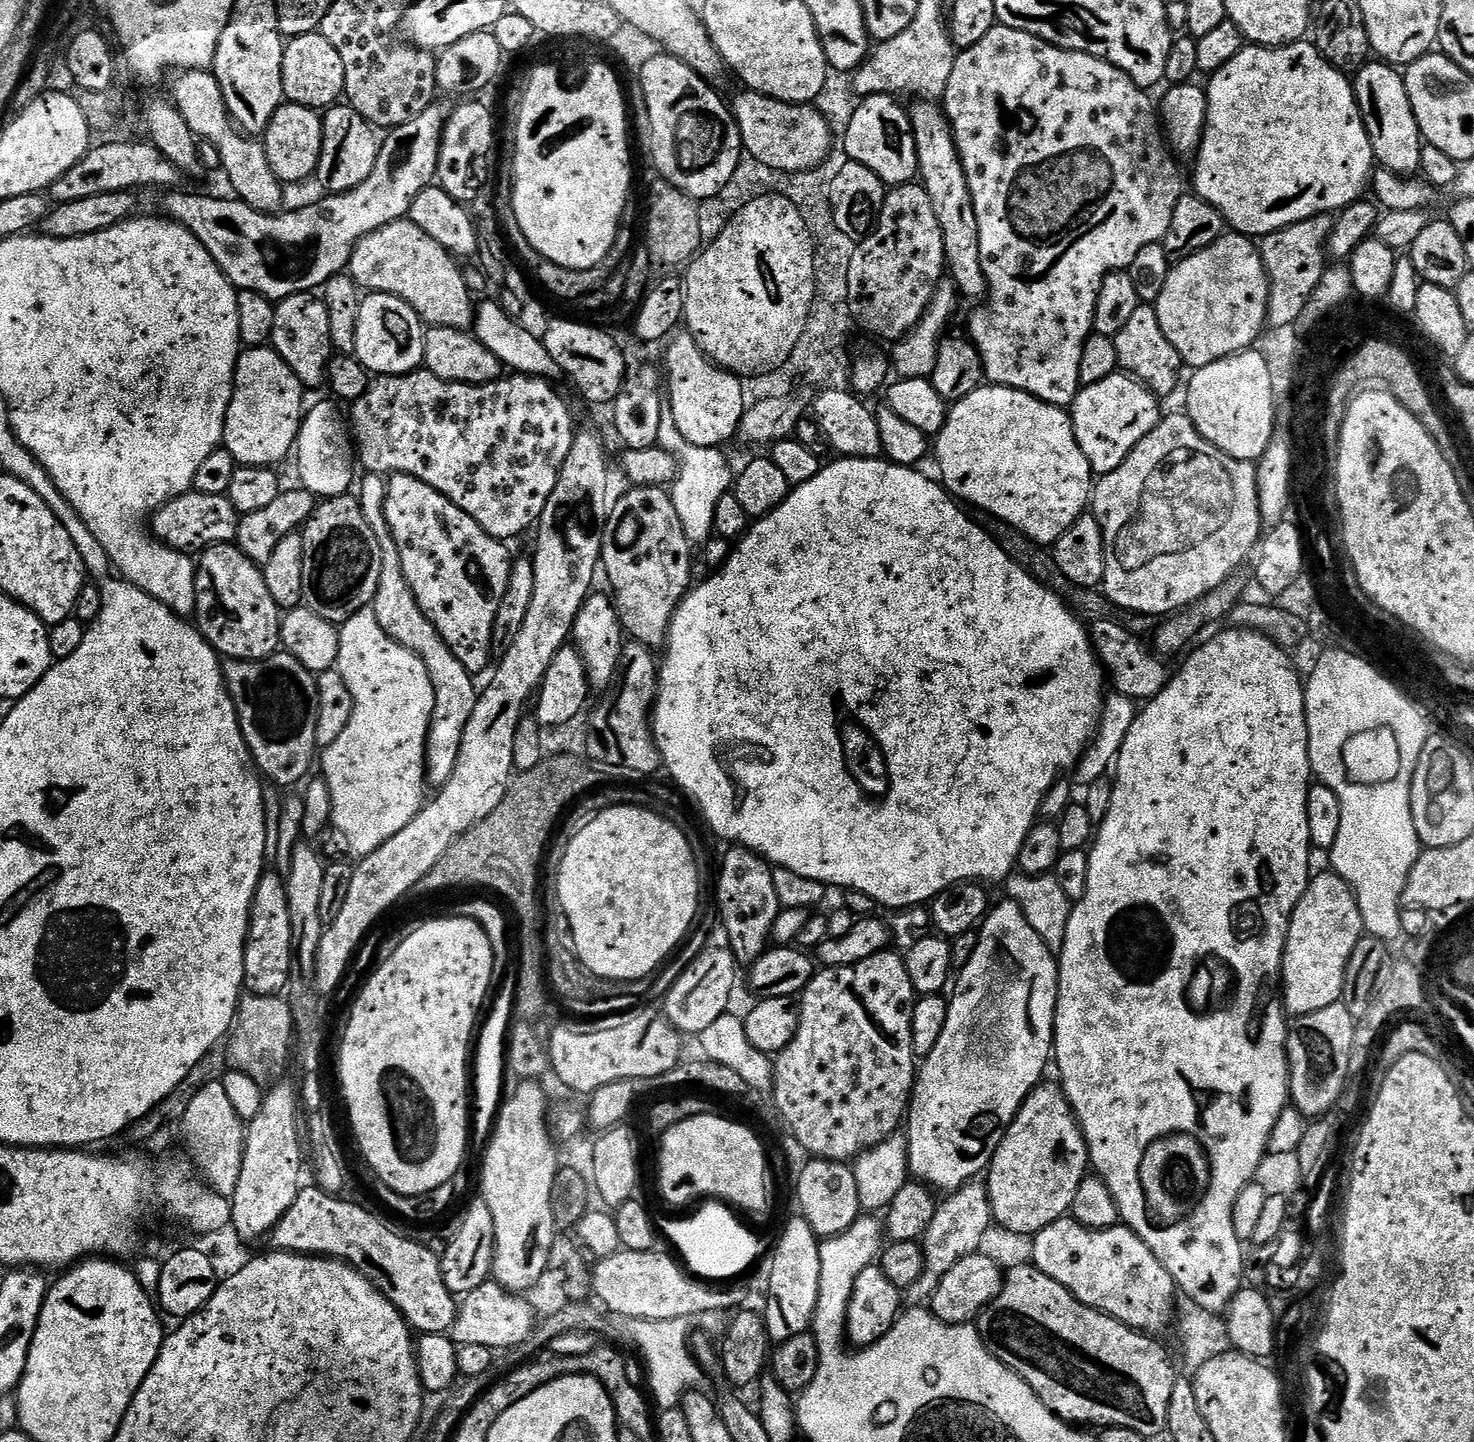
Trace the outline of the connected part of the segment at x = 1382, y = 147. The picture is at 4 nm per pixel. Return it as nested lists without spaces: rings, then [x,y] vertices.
[[[1375,63],[1364,64],[1354,76],[1356,101],[1366,126],[1366,134],[1370,138],[1372,155],[1379,167],[1389,168],[1400,176],[1412,176],[1421,171],[1422,137],[1410,106],[1410,94],[1406,94],[1403,75],[1393,65]]]

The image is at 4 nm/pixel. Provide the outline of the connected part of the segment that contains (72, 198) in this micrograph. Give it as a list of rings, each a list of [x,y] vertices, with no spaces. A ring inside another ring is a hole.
[[[150,142],[144,144],[100,144],[89,148],[81,160],[74,162],[62,178],[47,188],[53,205],[78,202],[82,198],[94,198],[98,194],[141,190],[157,184],[160,190],[168,190],[182,180],[182,173]]]

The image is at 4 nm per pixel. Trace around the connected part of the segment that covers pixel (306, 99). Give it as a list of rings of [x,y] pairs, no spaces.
[[[319,30],[310,34],[293,36],[285,43],[282,58],[282,86],[284,98],[289,104],[327,110],[344,96],[346,70],[342,70],[342,58],[338,50],[326,42]]]

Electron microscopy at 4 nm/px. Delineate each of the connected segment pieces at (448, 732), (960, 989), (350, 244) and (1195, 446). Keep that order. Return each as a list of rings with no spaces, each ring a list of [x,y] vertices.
[[[369,472],[361,475],[358,480],[358,499],[360,509],[362,510],[362,518],[366,518],[366,526],[370,526],[370,530],[374,530],[374,538],[376,539],[376,547],[382,558],[382,570],[378,574],[378,590],[374,594],[370,605],[374,618],[378,620],[378,626],[382,628],[390,636],[394,642],[398,642],[402,646],[406,646],[406,650],[410,650],[414,654],[418,654],[424,659],[428,666],[430,674],[430,682],[434,686],[434,710],[432,711],[432,721],[428,726],[428,746],[424,750],[424,763],[426,765],[426,780],[429,785],[443,786],[450,778],[450,774],[454,774],[454,762],[458,762],[458,750],[462,746],[462,734],[466,730],[466,722],[470,718],[470,714],[476,705],[476,697],[478,695],[478,684],[474,681],[473,673],[466,670],[466,666],[462,666],[462,662],[458,662],[458,658],[454,658],[454,654],[444,642],[442,636],[438,634],[436,627],[422,614],[422,610],[418,606],[418,602],[414,598],[414,592],[410,590],[410,584],[406,582],[406,578],[402,574],[402,566],[398,558],[397,546],[390,534],[386,516],[384,514],[384,502],[386,500],[385,477],[380,476],[377,472]]]
[[[1004,898],[1001,904],[993,903],[988,915],[980,921],[974,939],[976,945],[970,958],[959,969],[951,989],[952,996],[948,1000],[948,1017],[942,1030],[942,1038],[938,1038],[938,1046],[923,1057],[916,1073],[916,1082],[912,1085],[912,1099],[906,1113],[906,1139],[908,1141],[908,1171],[919,1183],[927,1184],[933,1190],[941,1193],[956,1192],[963,1184],[975,1181],[976,1176],[985,1171],[992,1163],[996,1148],[1002,1142],[1004,1129],[1009,1128],[1022,1106],[1022,1102],[1045,1079],[1044,1071],[1050,1068],[1054,1056],[1054,1033],[1056,1031],[1056,999],[1058,998],[1058,982],[1060,981],[1060,965],[1054,952],[1046,942],[1035,933],[1033,926],[1027,921],[1022,909],[1015,901]]]
[[[433,102],[426,110],[422,110],[422,114],[418,114],[418,118],[410,118],[410,122],[403,124],[401,128],[393,128],[387,133],[388,137],[383,137],[380,153],[376,159],[374,170],[370,170],[370,178],[366,178],[366,182],[362,182],[362,186],[358,186],[354,190],[346,190],[345,192],[334,192],[325,195],[325,200],[320,200],[317,204],[308,204],[305,208],[296,208],[293,212],[281,210],[275,214],[270,212],[259,212],[254,210],[246,202],[235,198],[223,200],[220,196],[203,196],[200,192],[176,192],[180,190],[168,190],[156,200],[155,211],[161,217],[170,219],[176,224],[181,224],[186,230],[190,230],[190,234],[194,234],[194,238],[198,238],[198,242],[202,242],[202,246],[210,254],[210,258],[214,258],[214,262],[222,270],[222,274],[232,284],[233,288],[242,292],[257,292],[266,297],[267,300],[279,302],[292,296],[296,292],[307,292],[309,294],[315,293],[317,290],[323,289],[327,280],[341,275],[347,269],[352,252],[356,249],[356,243],[362,239],[366,234],[372,234],[374,230],[380,230],[382,226],[386,226],[395,220],[403,220],[408,215],[410,206],[414,202],[414,198],[418,198],[418,194],[422,194],[422,190],[433,187],[436,180],[436,171],[438,170],[438,154],[440,153],[440,139],[444,136],[444,126],[448,122],[450,115],[449,105],[440,104],[441,102]]]
[[[1180,414],[1180,416],[1165,415],[1154,426],[1154,430],[1150,430],[1150,434],[1146,434],[1146,438],[1142,438],[1142,442],[1138,442],[1138,446],[1134,446],[1134,450],[1124,459],[1122,466],[1118,466],[1118,470],[1101,476],[1095,481],[1090,497],[1090,512],[1100,523],[1102,538],[1104,539],[1104,583],[1102,592],[1108,595],[1107,603],[1117,604],[1126,610],[1140,612],[1143,616],[1164,618],[1191,606],[1194,601],[1201,600],[1213,588],[1224,583],[1235,573],[1232,571],[1235,570],[1236,563],[1248,551],[1253,551],[1258,540],[1258,534],[1256,536],[1256,524],[1258,525],[1256,464],[1250,460],[1230,458],[1222,450],[1218,450],[1213,444],[1206,442],[1206,438],[1202,438],[1202,434],[1198,434],[1198,430],[1193,426],[1192,420],[1187,414]]]

